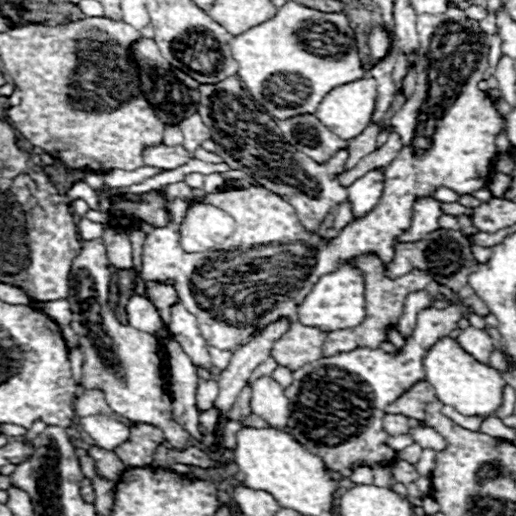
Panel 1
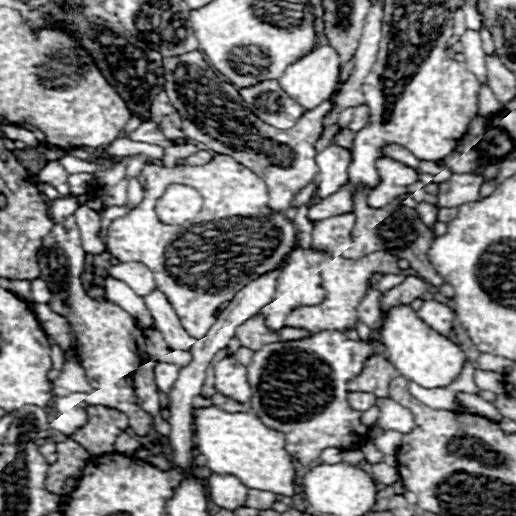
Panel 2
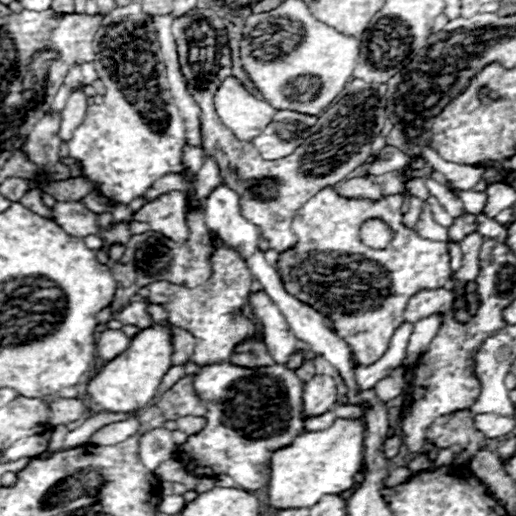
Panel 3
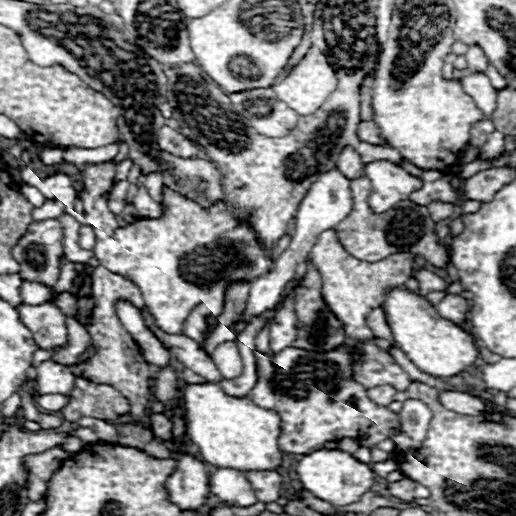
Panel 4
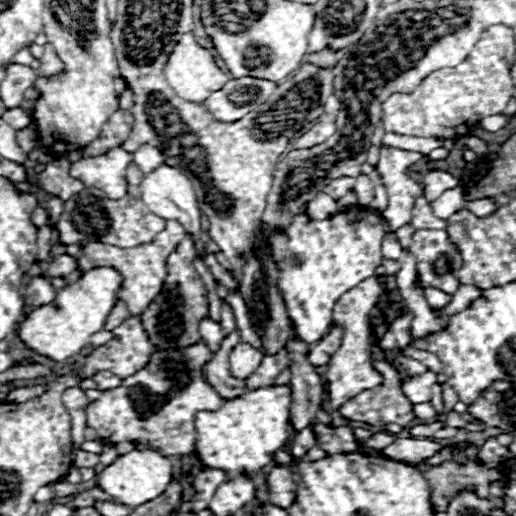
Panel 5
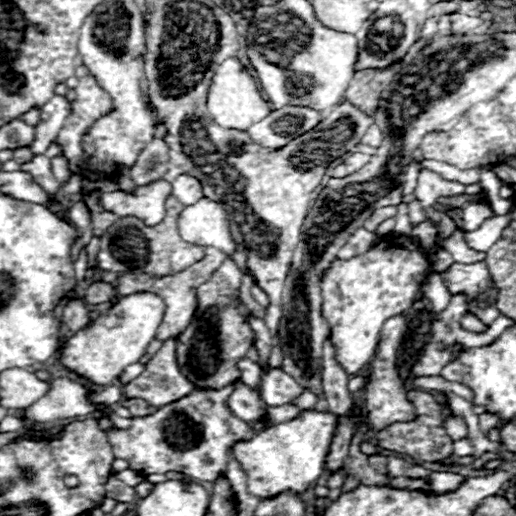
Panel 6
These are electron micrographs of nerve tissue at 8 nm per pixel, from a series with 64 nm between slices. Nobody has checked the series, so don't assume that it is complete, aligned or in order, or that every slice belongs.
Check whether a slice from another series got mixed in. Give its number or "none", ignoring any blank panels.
none

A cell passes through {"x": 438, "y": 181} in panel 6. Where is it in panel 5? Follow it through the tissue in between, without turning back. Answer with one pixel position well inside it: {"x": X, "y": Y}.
{"x": 402, "y": 194}

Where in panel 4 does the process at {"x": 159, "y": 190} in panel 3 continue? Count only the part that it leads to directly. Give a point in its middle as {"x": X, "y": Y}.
{"x": 269, "y": 176}

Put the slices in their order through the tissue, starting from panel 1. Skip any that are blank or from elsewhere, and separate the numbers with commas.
1, 2, 3, 4, 5, 6

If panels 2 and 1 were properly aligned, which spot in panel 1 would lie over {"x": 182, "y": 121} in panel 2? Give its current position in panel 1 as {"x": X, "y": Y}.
{"x": 214, "y": 146}

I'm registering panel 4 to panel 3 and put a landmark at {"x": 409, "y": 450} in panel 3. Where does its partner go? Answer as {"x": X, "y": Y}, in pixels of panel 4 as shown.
{"x": 144, "y": 424}

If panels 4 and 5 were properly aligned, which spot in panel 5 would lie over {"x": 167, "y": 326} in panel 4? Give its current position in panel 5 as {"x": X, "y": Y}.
{"x": 306, "y": 332}

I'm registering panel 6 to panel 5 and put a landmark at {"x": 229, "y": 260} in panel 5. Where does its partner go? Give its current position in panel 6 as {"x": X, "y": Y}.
{"x": 266, "y": 292}

